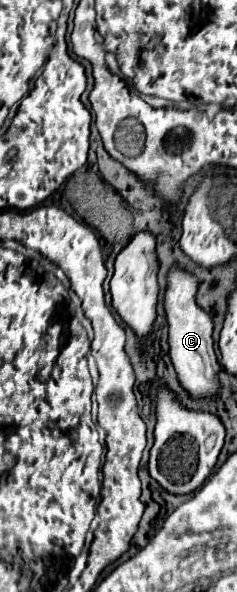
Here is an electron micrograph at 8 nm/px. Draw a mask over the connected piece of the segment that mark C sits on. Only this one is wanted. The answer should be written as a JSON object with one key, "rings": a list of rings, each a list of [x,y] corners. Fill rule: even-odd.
{"rings":[[[172,265],[166,273],[166,293],[164,293],[164,311],[170,325],[170,359],[178,373],[180,383],[198,397],[216,397],[218,389],[218,361],[214,355],[212,317],[196,303],[198,293],[198,277],[180,265]]]}

